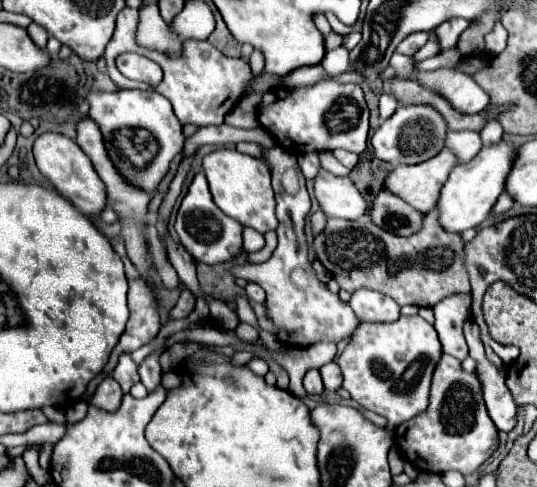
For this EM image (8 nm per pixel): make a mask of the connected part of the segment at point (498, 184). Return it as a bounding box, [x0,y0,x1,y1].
[436,141,516,233]

